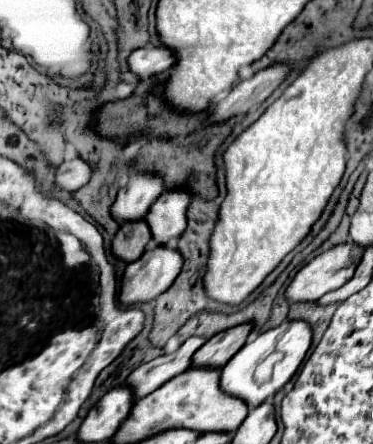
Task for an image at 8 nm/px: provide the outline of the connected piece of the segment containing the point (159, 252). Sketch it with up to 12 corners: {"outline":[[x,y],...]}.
{"outline":[[151,245],[127,265],[121,303],[159,297],[181,273],[183,255]]}

